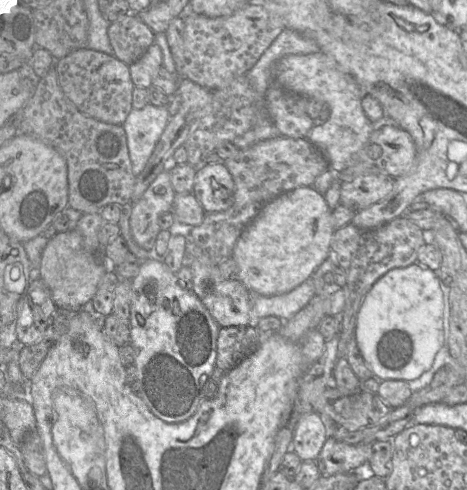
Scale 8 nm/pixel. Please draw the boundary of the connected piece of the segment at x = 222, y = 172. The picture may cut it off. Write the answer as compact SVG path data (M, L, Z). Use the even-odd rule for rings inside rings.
M204 164L196 170L192 193L205 212L227 210L234 200L234 181L225 164Z

